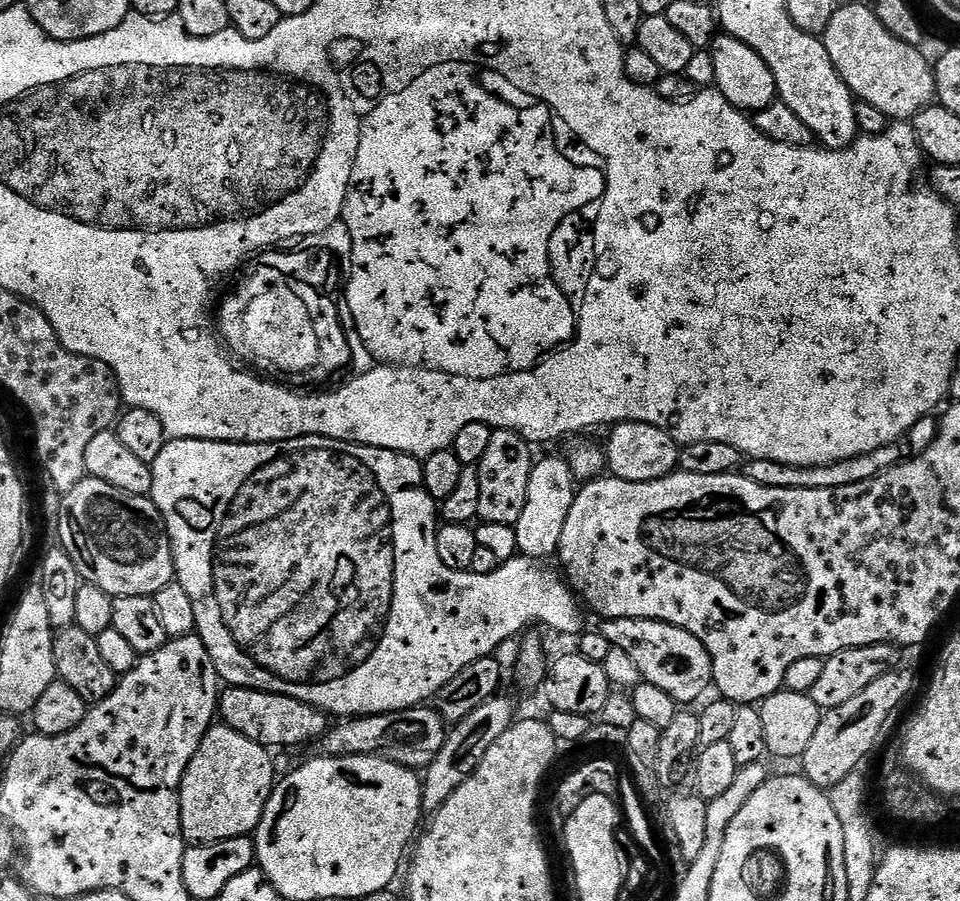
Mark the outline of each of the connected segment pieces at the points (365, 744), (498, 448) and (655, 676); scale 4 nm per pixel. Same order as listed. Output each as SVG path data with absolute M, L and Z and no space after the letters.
M417 706L378 716L357 716L335 723L320 737L318 748L325 756L381 756L413 770L423 770L438 758L449 729L432 706Z
M505 428L493 431L490 446L482 454L478 465L479 503L477 517L483 522L499 522L501 526L514 526L526 507L526 490L530 490L530 474L534 463L533 445Z
M604 620L598 630L606 637L613 648L626 650L634 658L641 677L647 683L666 690L677 705L692 706L692 703L712 684L712 659L706 646L694 634L673 624L657 620Z

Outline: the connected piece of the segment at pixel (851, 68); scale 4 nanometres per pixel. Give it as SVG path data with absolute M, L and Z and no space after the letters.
M848 4L837 7L836 13L830 18L830 26L824 31L823 37L826 50L830 54L830 62L838 70L840 77L846 82L846 86L856 97L857 101L874 106L886 114L889 121L908 122L913 116L917 116L923 108L936 100L936 73L933 65L914 46L894 38L886 26L882 26L875 11L864 4Z

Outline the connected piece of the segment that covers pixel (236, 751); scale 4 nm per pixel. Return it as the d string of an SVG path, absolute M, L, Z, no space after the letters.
M222 722L213 723L208 733L202 738L202 742L198 746L198 750L194 754L194 758L188 763L188 769L184 772L184 777L180 783L180 821L182 822L182 830L184 831L184 839L189 845L194 844L213 844L214 842L222 842L230 838L238 838L239 836L252 836L256 827L260 824L262 814L266 810L266 802L270 798L272 789L278 783L278 771L276 772L276 764L272 761L273 753L264 745L254 742L250 738L246 738L242 734L238 734L238 730L227 728Z

